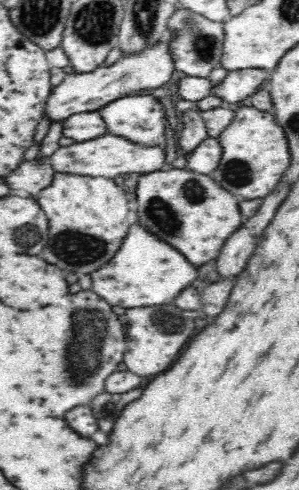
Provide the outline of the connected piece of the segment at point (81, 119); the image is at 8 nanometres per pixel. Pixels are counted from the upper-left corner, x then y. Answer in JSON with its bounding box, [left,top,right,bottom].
[63,110,108,143]

